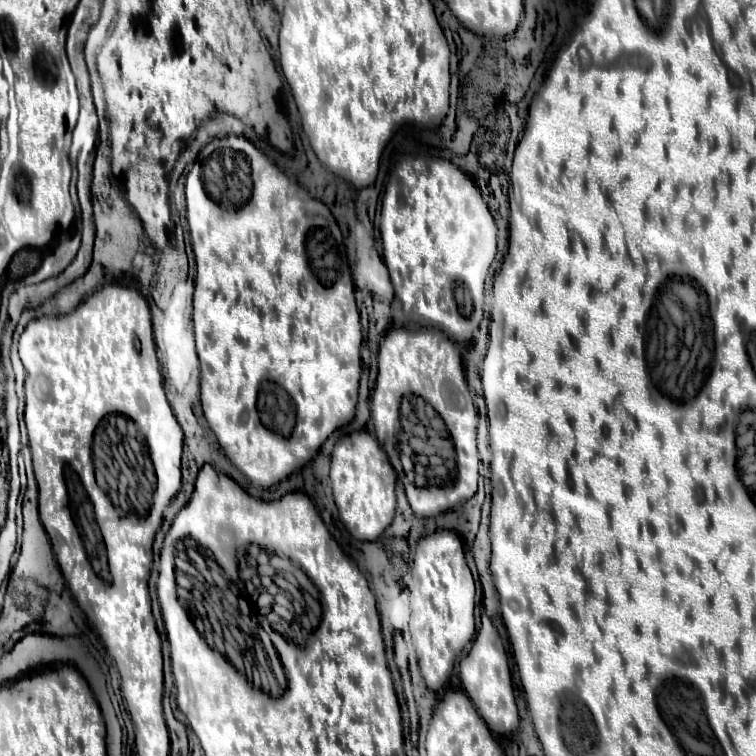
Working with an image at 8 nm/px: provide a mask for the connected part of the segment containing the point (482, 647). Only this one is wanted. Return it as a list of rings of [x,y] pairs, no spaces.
[[[486,615],[482,617],[480,633],[476,635],[468,657],[464,657],[460,663],[460,680],[463,691],[472,699],[474,707],[478,709],[478,713],[494,733],[506,735],[510,731],[516,731],[518,709],[516,709],[514,691],[512,691],[512,677],[510,677],[506,647],[498,629]]]

